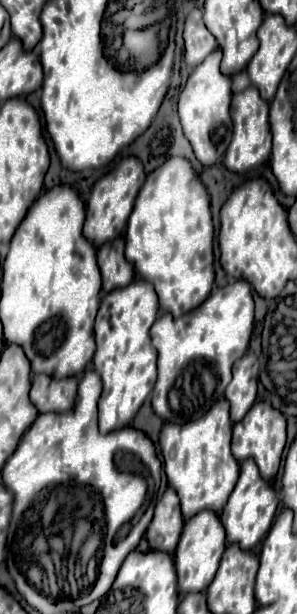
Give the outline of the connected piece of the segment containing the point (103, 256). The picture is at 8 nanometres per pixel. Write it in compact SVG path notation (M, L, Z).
M116 238L98 248L98 266L102 272L102 292L124 288L134 280L134 268L124 258L124 240Z

